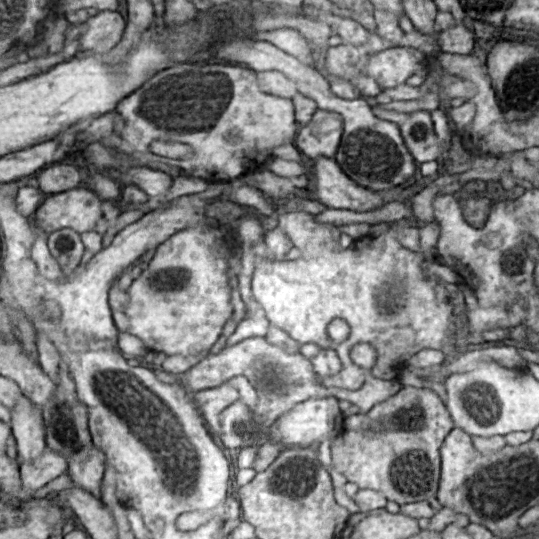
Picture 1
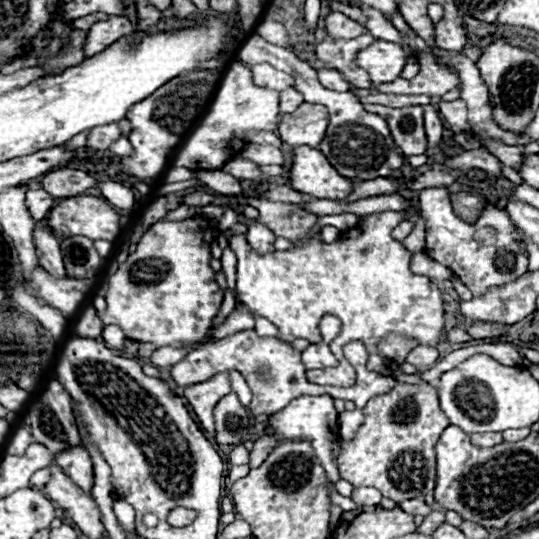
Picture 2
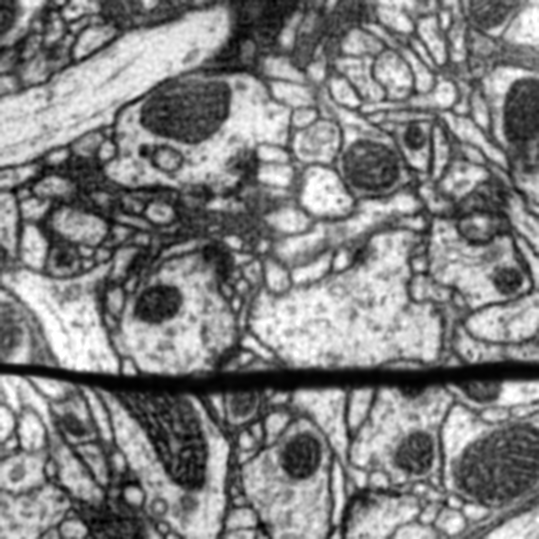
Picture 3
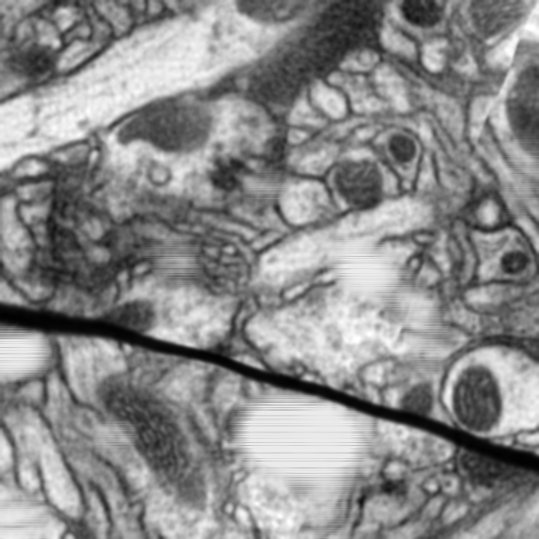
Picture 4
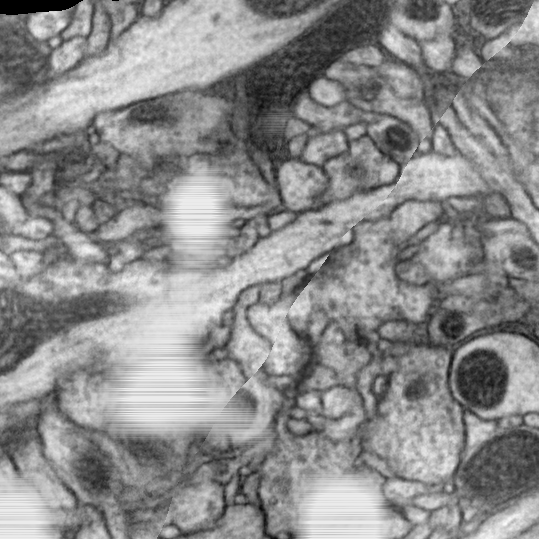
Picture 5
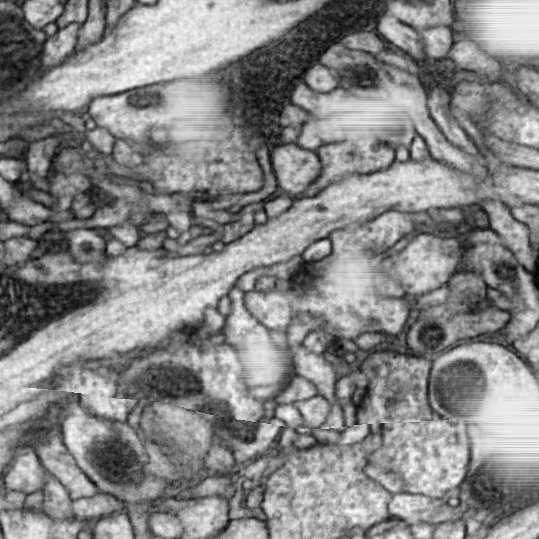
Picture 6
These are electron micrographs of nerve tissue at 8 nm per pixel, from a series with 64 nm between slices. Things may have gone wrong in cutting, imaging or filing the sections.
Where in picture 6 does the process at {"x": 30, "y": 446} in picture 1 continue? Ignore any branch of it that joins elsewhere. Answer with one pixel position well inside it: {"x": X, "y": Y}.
{"x": 57, "y": 500}

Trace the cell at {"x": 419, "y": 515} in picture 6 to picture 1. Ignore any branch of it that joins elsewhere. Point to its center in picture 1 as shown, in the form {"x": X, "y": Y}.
{"x": 366, "y": 500}

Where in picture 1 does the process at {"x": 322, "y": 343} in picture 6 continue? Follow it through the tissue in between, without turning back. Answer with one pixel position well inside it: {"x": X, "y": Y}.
{"x": 327, "y": 364}

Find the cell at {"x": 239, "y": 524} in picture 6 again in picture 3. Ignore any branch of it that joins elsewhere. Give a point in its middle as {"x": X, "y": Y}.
{"x": 243, "y": 538}

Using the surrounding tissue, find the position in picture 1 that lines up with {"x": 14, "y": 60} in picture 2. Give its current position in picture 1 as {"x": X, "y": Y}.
{"x": 7, "y": 56}

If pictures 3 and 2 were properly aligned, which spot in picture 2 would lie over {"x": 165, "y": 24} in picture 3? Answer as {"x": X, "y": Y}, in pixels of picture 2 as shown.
{"x": 173, "y": 23}

